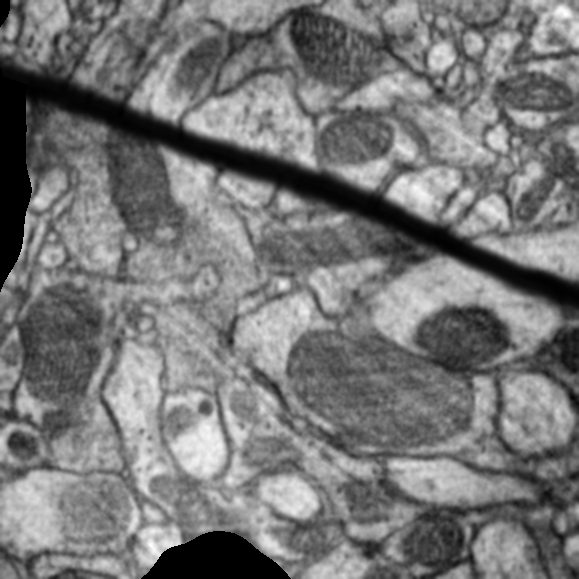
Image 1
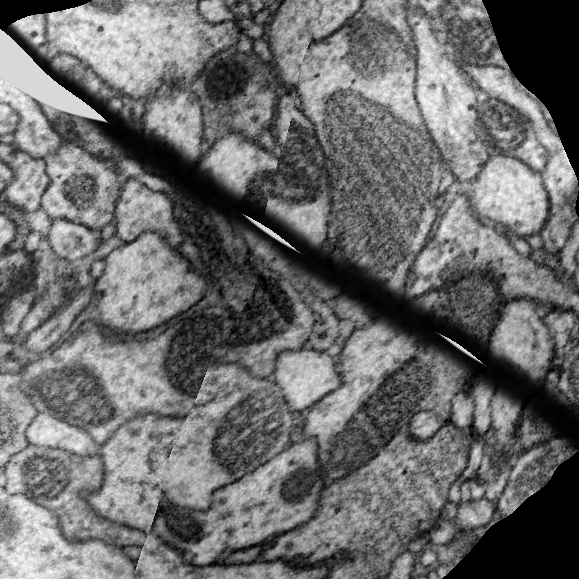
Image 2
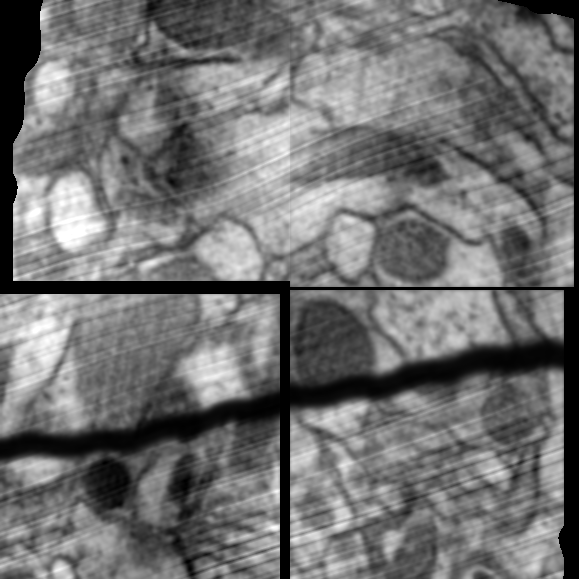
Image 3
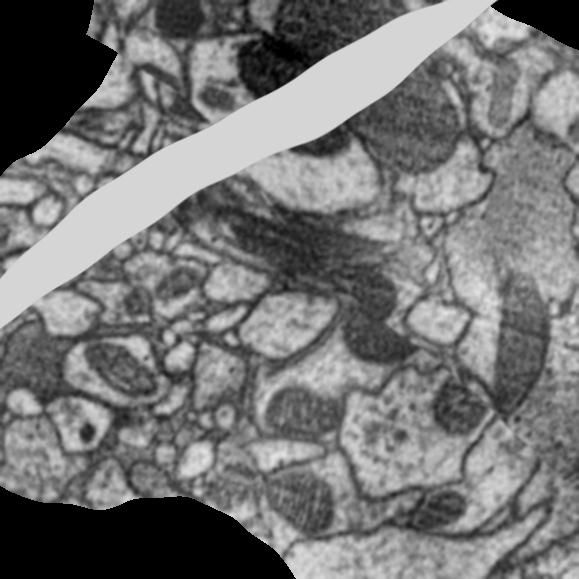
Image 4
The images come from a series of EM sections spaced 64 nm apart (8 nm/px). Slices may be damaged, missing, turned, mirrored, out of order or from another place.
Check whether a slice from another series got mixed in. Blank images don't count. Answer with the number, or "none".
none

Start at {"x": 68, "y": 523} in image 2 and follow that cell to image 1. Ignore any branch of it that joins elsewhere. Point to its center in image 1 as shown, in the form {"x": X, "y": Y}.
{"x": 330, "y": 51}

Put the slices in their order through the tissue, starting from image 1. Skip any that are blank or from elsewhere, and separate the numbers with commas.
1, 4, 3, 2

